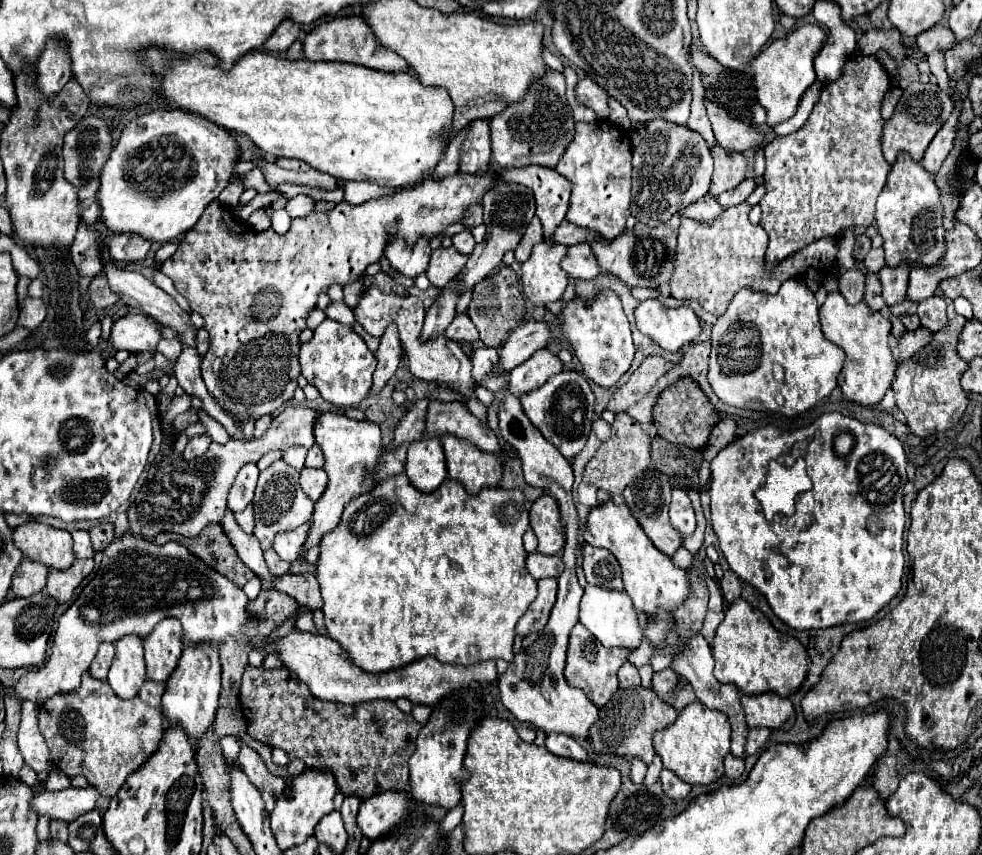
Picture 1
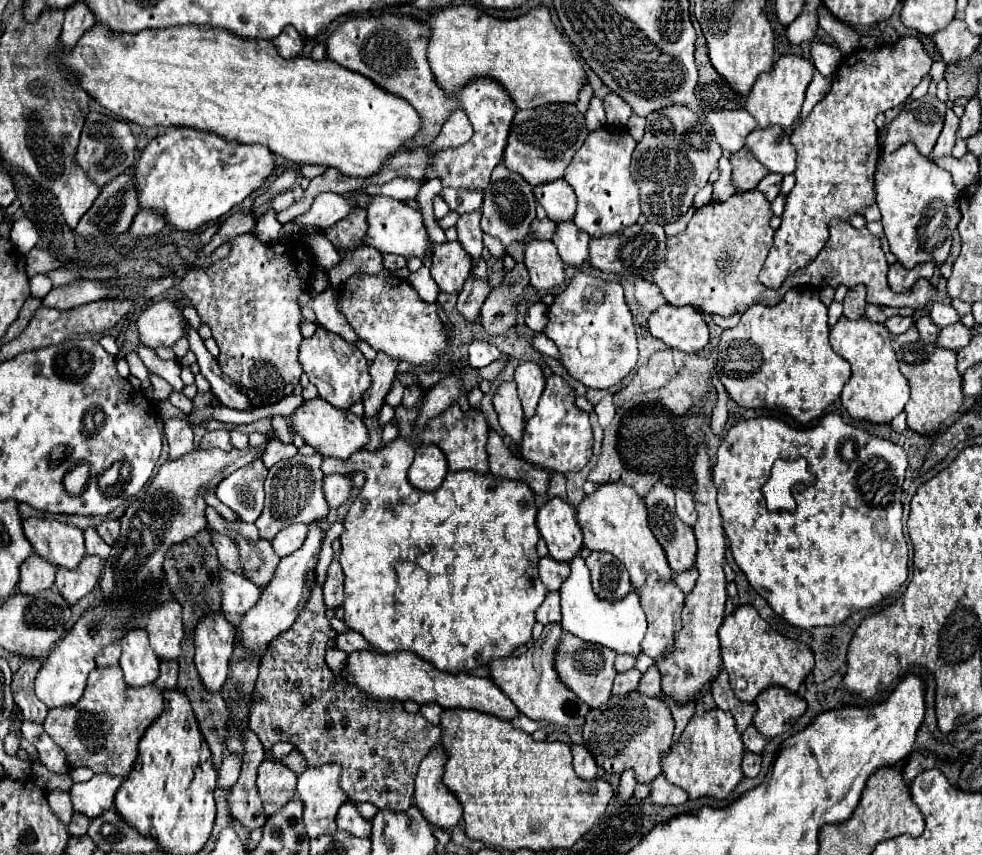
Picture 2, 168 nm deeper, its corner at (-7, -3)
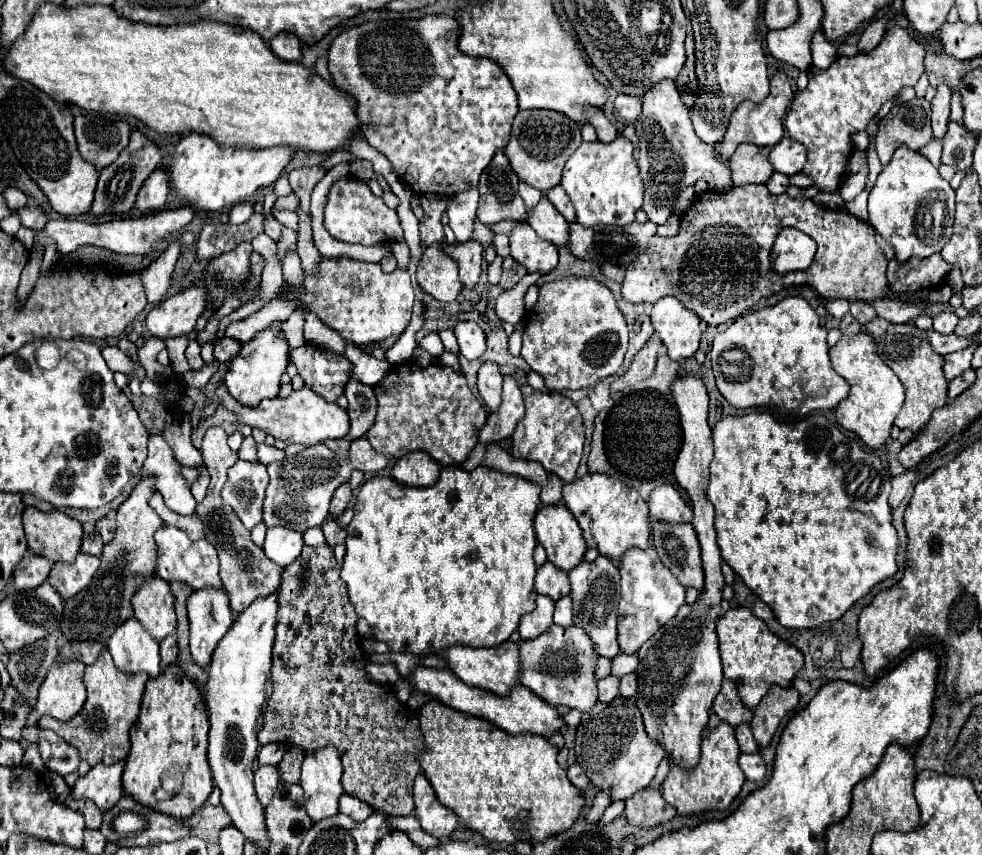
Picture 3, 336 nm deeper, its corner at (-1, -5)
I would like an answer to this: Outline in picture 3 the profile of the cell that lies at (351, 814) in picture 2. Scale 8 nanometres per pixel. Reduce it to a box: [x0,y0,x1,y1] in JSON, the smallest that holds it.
[340,793,374,821]

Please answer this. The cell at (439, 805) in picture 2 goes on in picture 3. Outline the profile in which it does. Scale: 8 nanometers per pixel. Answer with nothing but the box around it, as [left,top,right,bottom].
[414,773,458,839]

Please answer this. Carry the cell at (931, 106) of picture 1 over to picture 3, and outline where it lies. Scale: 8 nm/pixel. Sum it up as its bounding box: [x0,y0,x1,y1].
[876,99,932,165]

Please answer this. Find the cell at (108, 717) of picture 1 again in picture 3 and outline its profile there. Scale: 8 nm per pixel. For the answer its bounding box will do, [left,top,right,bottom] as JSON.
[38,647,148,765]

